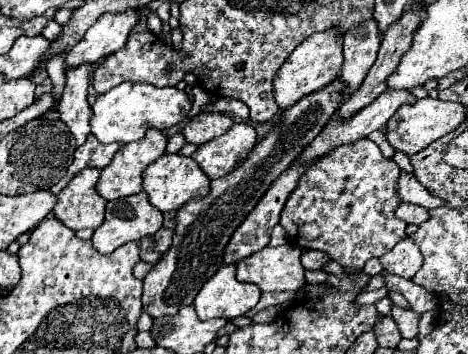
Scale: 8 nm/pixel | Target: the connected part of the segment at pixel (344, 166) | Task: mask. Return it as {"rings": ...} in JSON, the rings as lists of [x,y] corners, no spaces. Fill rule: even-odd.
{"rings":[[[372,140],[352,142],[348,146],[338,146],[332,154],[320,158],[310,170],[300,178],[300,184],[290,194],[282,214],[280,224],[288,232],[292,244],[302,250],[320,250],[326,252],[332,260],[342,264],[346,270],[362,268],[370,258],[380,258],[390,252],[400,240],[406,238],[406,224],[394,216],[400,196],[396,194],[396,184],[400,178],[400,168],[394,160],[382,156],[380,148]]]}

